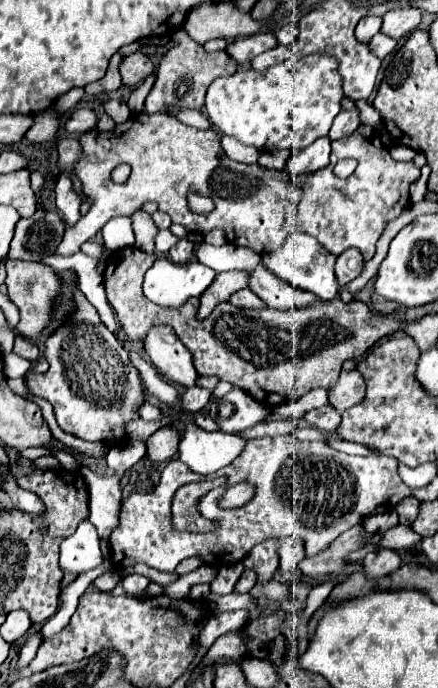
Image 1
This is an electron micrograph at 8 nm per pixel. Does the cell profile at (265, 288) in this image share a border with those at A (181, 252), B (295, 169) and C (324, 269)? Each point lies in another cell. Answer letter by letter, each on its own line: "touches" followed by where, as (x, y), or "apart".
A: apart
B: apart
C: touches (288, 281)

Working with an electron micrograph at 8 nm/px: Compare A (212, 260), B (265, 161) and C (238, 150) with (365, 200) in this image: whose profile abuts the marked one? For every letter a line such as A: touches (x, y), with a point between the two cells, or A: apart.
A: touches (245, 246)
B: touches (270, 168)
C: touches (230, 158)

